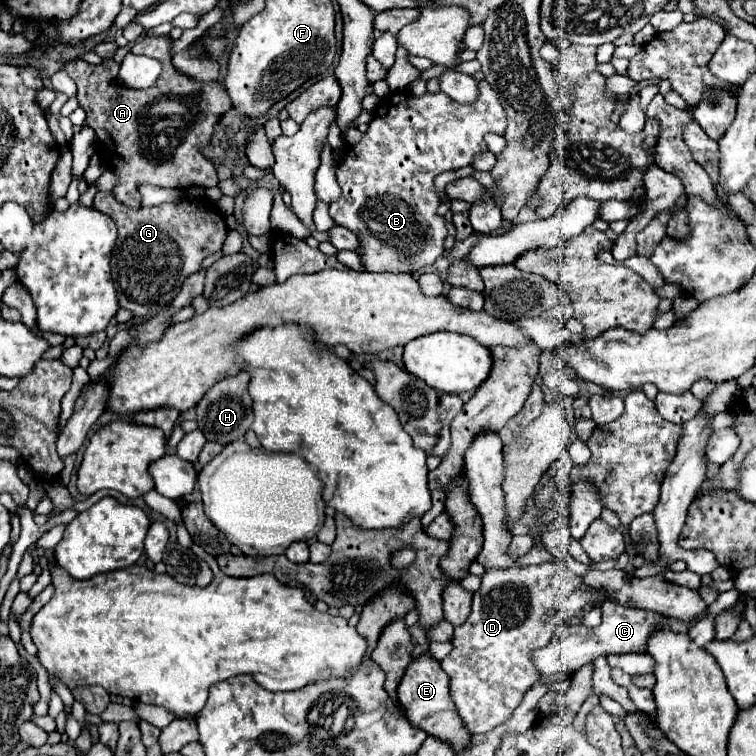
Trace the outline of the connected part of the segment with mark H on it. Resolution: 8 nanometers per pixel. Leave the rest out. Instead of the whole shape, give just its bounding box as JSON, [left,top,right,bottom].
[197,373,253,445]

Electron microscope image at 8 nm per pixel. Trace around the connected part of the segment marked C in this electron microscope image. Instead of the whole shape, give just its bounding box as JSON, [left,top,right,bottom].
[535,601,709,677]

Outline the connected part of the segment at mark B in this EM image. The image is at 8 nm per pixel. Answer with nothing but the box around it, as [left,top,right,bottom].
[329,81,507,273]

